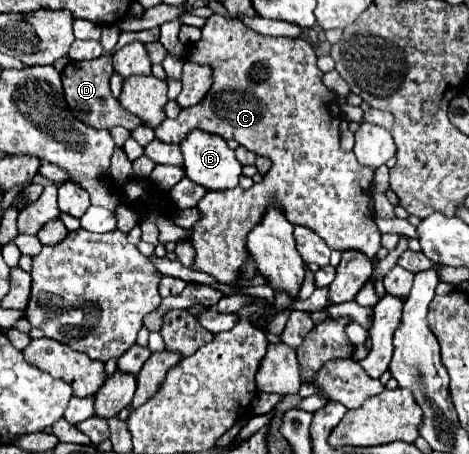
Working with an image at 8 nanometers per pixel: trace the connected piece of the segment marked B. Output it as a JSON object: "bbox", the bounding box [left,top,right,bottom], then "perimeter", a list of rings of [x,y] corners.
{"bbox":[181,130,241,190],"perimeter":[[[193,130],[189,132],[189,136],[181,142],[181,150],[183,150],[183,158],[185,158],[185,176],[203,186],[205,190],[229,190],[235,188],[239,184],[239,176],[241,176],[241,164],[235,158],[235,152],[227,146],[227,142],[221,136],[209,134],[209,132],[201,132],[201,130]]]}

